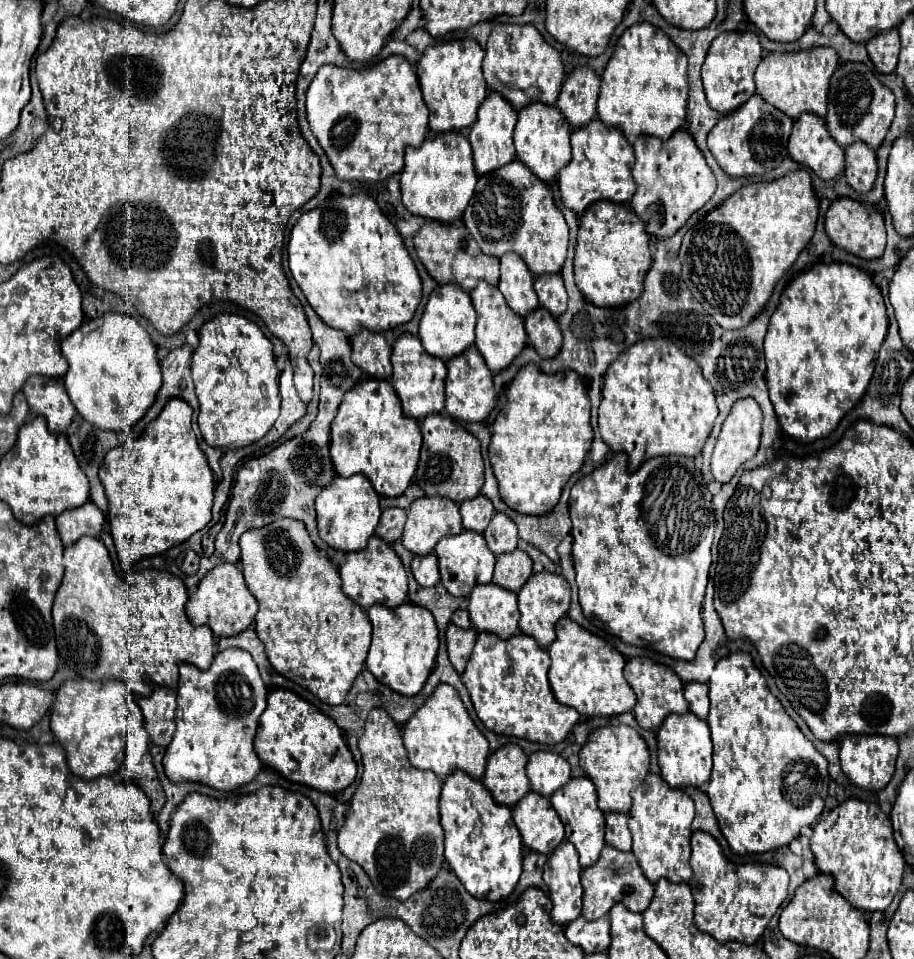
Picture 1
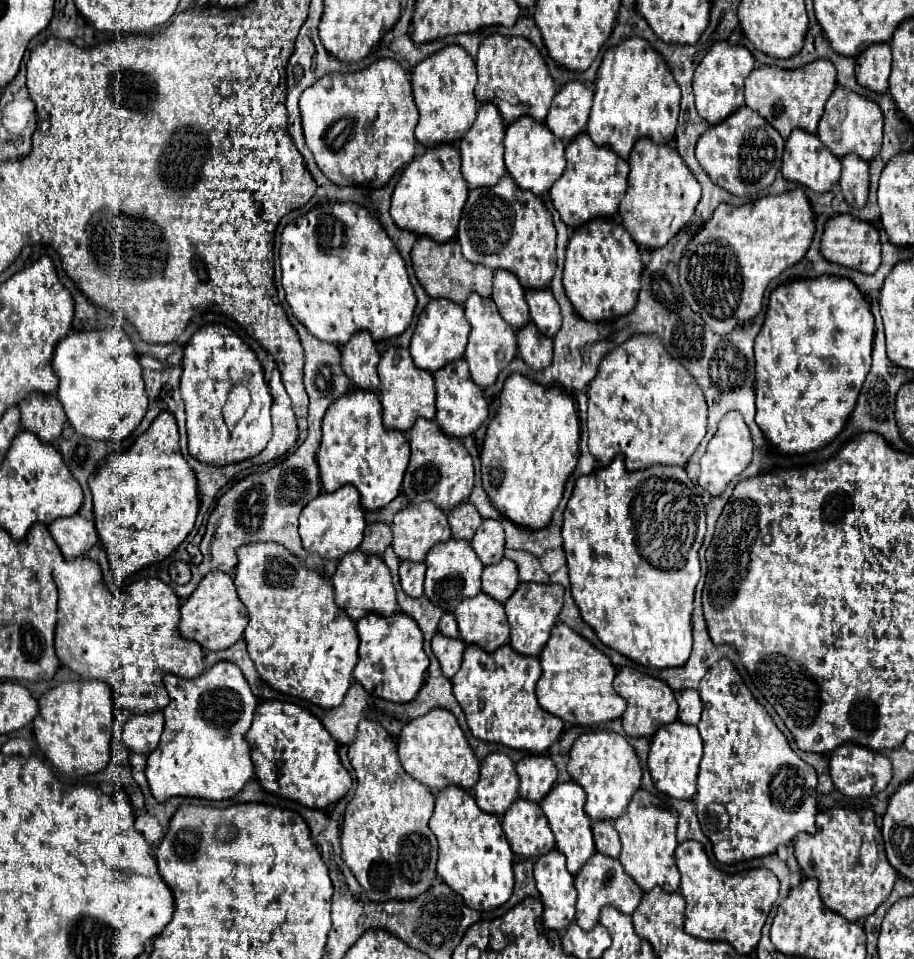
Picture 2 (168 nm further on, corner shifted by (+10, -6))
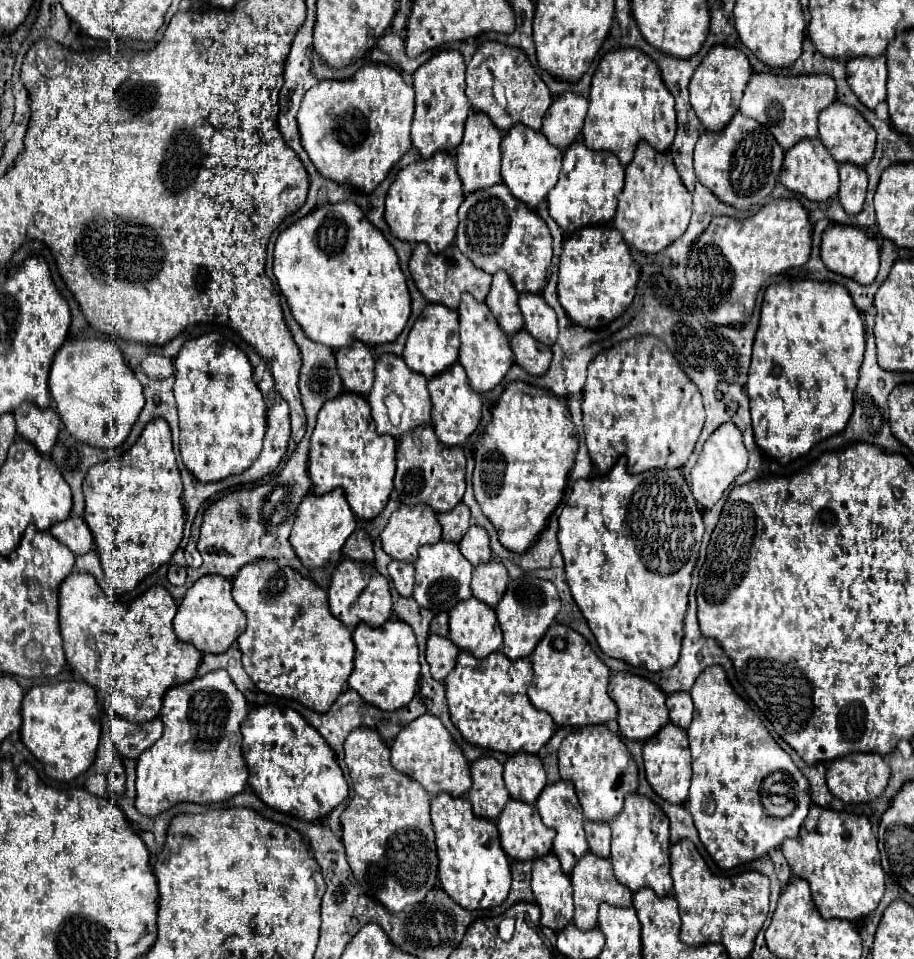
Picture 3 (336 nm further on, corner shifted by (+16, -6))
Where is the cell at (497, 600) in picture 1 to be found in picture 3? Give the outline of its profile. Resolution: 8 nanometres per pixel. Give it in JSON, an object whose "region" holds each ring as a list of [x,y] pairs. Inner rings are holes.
{"region":[[[478,598],[462,600],[450,610],[450,640],[476,658],[500,650],[502,630],[496,612]]]}

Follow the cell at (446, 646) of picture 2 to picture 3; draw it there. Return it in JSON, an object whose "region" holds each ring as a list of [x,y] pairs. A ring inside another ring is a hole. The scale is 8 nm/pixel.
{"region":[[[430,634],[426,642],[426,660],[430,664],[432,676],[438,682],[442,682],[452,672],[458,654],[460,654],[460,648],[456,648],[456,644],[450,638]]]}

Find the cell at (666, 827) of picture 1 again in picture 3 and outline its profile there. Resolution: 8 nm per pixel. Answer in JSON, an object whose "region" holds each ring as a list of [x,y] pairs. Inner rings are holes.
{"region":[[[634,792],[624,802],[624,810],[610,820],[612,828],[612,864],[616,878],[628,886],[632,892],[640,888],[652,888],[658,896],[666,896],[672,892],[670,878],[670,828],[664,812],[644,794]]]}

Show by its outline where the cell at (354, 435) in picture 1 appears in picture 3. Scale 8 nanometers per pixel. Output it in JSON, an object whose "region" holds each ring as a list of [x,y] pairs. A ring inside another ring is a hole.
{"region":[[[342,392],[328,400],[316,420],[310,438],[308,474],[314,494],[326,494],[334,488],[346,492],[352,512],[362,520],[376,518],[392,492],[392,478],[396,472],[396,440],[388,434],[378,434],[370,404],[356,392]]]}

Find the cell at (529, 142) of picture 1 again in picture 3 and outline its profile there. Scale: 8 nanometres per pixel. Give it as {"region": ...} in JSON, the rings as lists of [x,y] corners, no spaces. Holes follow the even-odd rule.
{"region":[[[516,124],[502,138],[501,154],[502,182],[510,188],[512,196],[528,204],[528,208],[536,208],[546,198],[548,190],[554,188],[558,182],[558,174],[562,168],[562,150],[552,146],[542,132]]]}

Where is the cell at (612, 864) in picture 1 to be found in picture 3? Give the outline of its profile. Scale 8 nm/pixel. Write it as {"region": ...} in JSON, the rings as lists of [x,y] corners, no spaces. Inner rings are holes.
{"region":[[[588,852],[574,866],[570,880],[572,880],[572,888],[574,888],[574,908],[576,908],[574,910],[574,926],[578,926],[580,930],[590,930],[592,926],[596,926],[596,912],[602,902],[608,902],[618,908],[632,906],[632,892],[628,886],[624,886],[616,880],[616,876],[612,872],[612,862],[606,858],[600,858],[592,852]]]}

